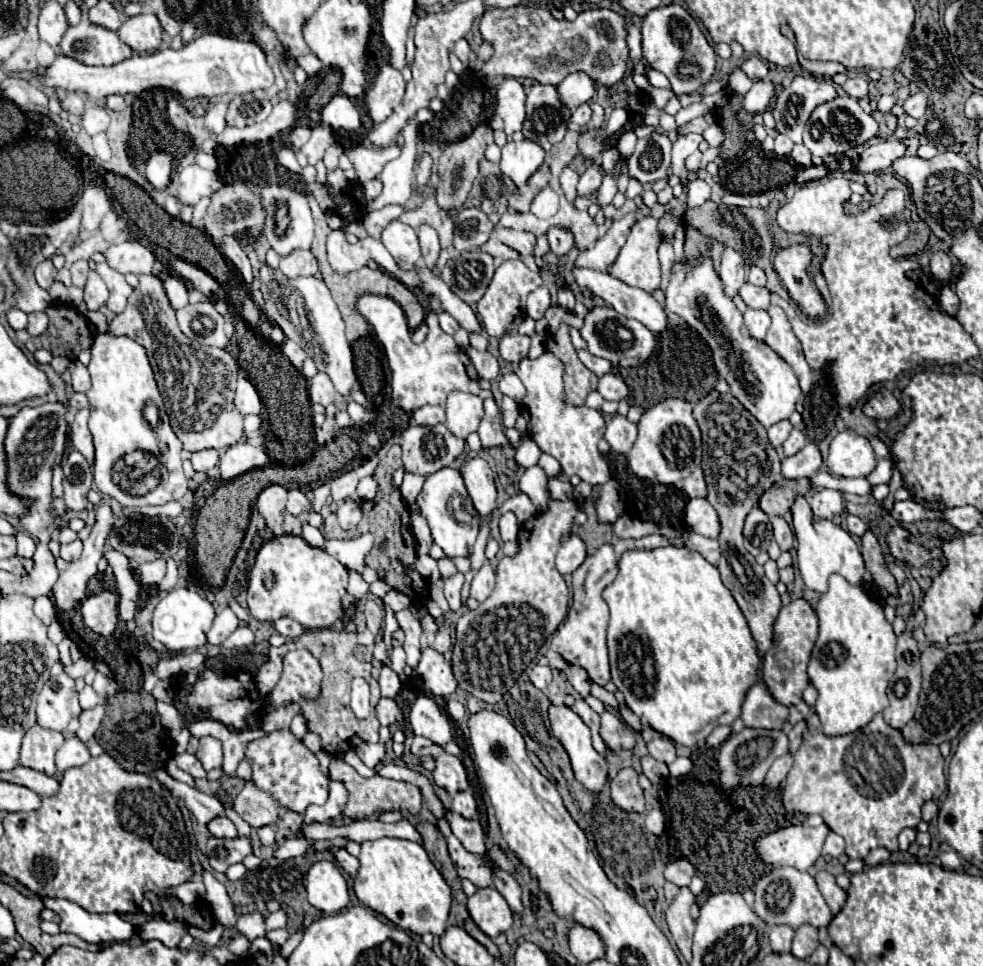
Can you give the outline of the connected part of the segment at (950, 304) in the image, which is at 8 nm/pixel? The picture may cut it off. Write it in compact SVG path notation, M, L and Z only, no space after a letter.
M943 285L941 295L939 295L939 307L943 307L943 313L947 315L955 315L959 309L959 297L955 295L955 291L949 289L949 285Z

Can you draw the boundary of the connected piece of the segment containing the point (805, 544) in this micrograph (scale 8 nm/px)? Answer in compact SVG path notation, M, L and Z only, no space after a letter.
M797 497L793 503L793 527L797 533L799 549L797 549L797 563L805 585L817 593L827 591L827 579L833 573L843 575L851 585L859 585L865 575L865 563L859 553L859 545L851 539L847 531L835 527L833 521L815 519L809 509L809 501L805 497Z

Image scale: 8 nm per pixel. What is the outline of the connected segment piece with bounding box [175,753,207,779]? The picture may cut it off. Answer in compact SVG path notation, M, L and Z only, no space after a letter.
M183 753L183 755L177 755L175 757L175 761L177 761L177 767L179 769L183 769L183 771L187 771L193 779L205 779L205 769L203 769L203 765L197 761L197 757L195 755L189 755L189 753Z

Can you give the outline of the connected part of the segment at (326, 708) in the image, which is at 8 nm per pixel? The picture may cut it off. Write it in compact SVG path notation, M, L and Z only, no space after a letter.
M317 629L317 631L305 631L297 641L301 641L301 647L311 651L315 655L315 659L321 663L321 669L323 669L321 699L319 701L304 699L299 703L292 703L275 709L273 713L269 713L265 717L263 729L265 731L289 729L293 717L297 713L301 713L305 717L305 721L307 721L307 729L311 733L319 735L321 747L331 755L339 755L339 753L343 753L347 749L353 749L357 745L355 741L371 741L371 743L375 743L379 739L379 721L377 721L375 713L371 713L365 721L359 721L355 717L355 713L351 711L351 707L349 707L349 691L351 691L351 681L355 677L363 677L371 685L371 705L373 707L381 697L379 695L379 685L371 677L371 667L373 665L371 663L361 663L353 655L353 647L357 645L357 633L333 631L333 629Z

